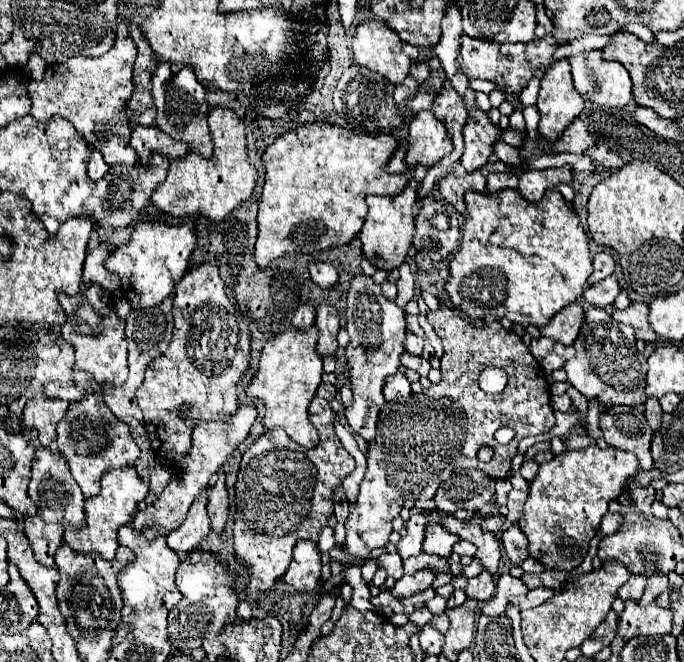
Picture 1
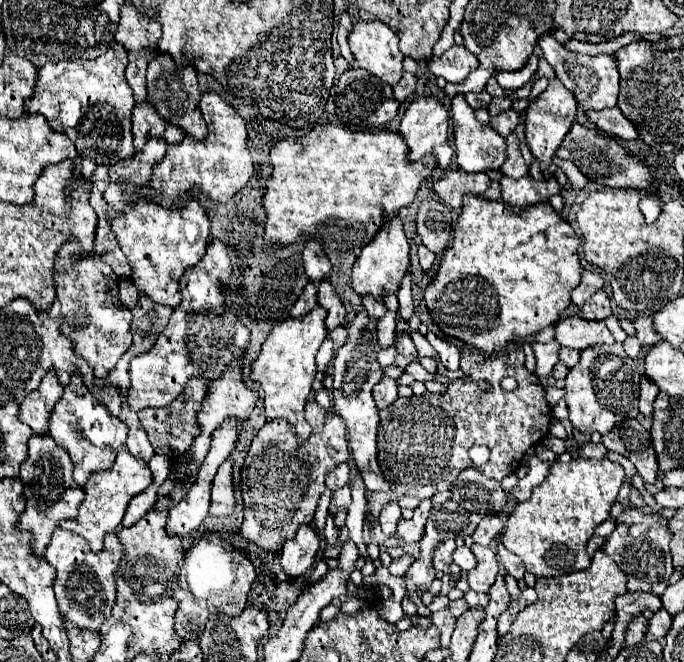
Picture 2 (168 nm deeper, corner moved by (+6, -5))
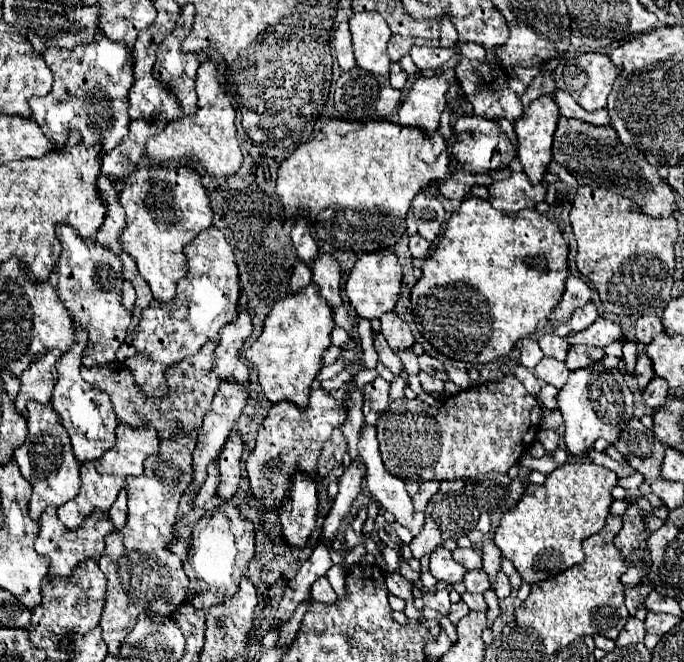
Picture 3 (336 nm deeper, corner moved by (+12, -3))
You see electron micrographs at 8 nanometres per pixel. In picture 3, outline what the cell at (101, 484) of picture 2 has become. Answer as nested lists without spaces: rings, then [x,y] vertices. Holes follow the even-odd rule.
[[[120,424],[116,428],[116,444],[100,460],[90,462],[88,466],[80,468],[82,488],[74,500],[60,506],[60,510],[58,510],[60,522],[64,526],[68,526],[70,530],[78,530],[96,508],[100,508],[102,512],[108,512],[110,506],[116,502],[118,492],[124,488],[126,476],[142,474],[144,472],[144,460],[148,456],[156,454],[158,444],[160,444],[160,440],[158,440],[158,434],[154,428],[132,428],[128,424]]]

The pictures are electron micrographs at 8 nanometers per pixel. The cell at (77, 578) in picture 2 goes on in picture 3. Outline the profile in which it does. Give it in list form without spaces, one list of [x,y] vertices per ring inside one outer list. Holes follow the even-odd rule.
[[[46,510],[44,518],[40,518],[40,534],[34,542],[34,548],[40,556],[48,556],[50,558],[50,576],[68,576],[76,570],[76,566],[86,560],[92,558],[98,562],[98,558],[102,556],[104,548],[106,548],[106,536],[114,532],[114,526],[108,520],[108,514],[92,514],[92,518],[88,518],[88,524],[84,524],[84,530],[68,530],[66,526],[62,526],[62,522],[56,516],[56,510]]]

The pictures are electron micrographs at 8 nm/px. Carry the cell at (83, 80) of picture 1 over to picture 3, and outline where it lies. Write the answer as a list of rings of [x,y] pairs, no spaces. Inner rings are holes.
[[[96,32],[90,44],[72,50],[48,50],[44,62],[54,74],[54,86],[46,96],[34,96],[30,100],[32,118],[40,124],[44,136],[56,146],[64,146],[70,128],[80,132],[86,146],[100,144],[104,150],[118,146],[128,136],[130,124],[128,90],[134,82],[132,50]]]

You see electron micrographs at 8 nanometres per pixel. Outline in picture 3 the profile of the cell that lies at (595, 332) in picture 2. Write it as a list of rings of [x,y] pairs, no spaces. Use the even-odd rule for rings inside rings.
[[[598,318],[594,324],[590,324],[586,330],[582,332],[570,332],[568,334],[568,344],[584,344],[584,346],[594,346],[594,348],[606,348],[608,344],[612,344],[614,340],[618,340],[622,336],[620,326],[616,326],[614,322],[606,320],[606,318]]]

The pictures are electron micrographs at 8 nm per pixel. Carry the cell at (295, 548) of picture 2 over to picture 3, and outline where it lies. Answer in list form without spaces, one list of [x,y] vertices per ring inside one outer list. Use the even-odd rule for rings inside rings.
[[[296,478],[292,482],[292,502],[282,512],[282,540],[290,548],[304,548],[316,526],[318,516],[318,492],[312,478]]]

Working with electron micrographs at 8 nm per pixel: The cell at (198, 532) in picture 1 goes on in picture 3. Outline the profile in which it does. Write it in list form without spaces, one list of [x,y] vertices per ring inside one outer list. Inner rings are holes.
[[[232,378],[226,382],[226,384],[220,384],[214,400],[212,400],[212,408],[210,412],[204,416],[204,424],[198,432],[198,444],[196,444],[196,450],[194,450],[194,462],[192,462],[192,468],[194,468],[194,474],[192,474],[192,484],[190,484],[190,494],[196,496],[196,492],[200,490],[200,486],[204,484],[206,476],[208,476],[208,466],[212,462],[218,460],[220,452],[222,452],[222,446],[224,442],[228,440],[230,432],[234,430],[234,422],[236,418],[242,414],[242,408],[244,408],[244,402],[248,398],[248,392],[246,392],[246,386],[236,386],[236,382],[232,382]]]

